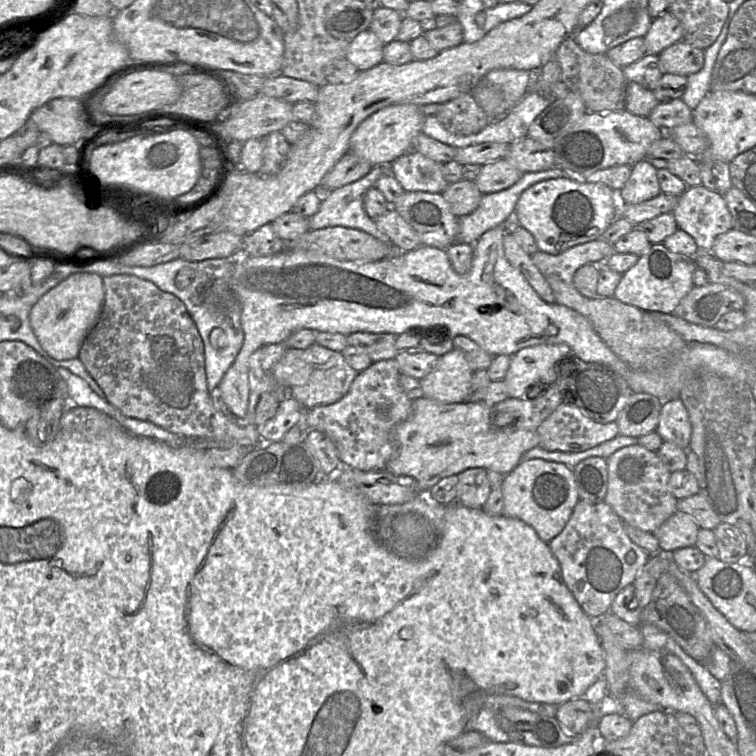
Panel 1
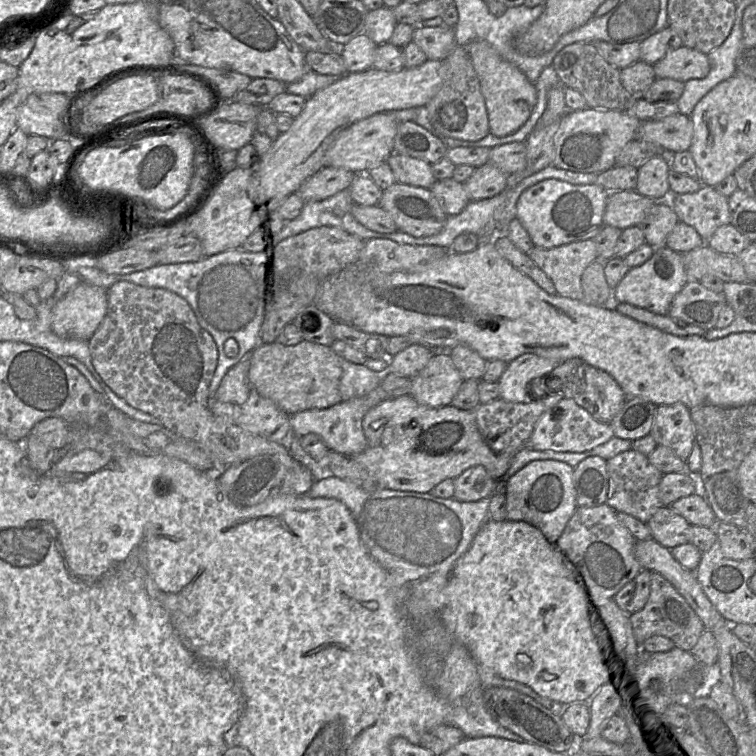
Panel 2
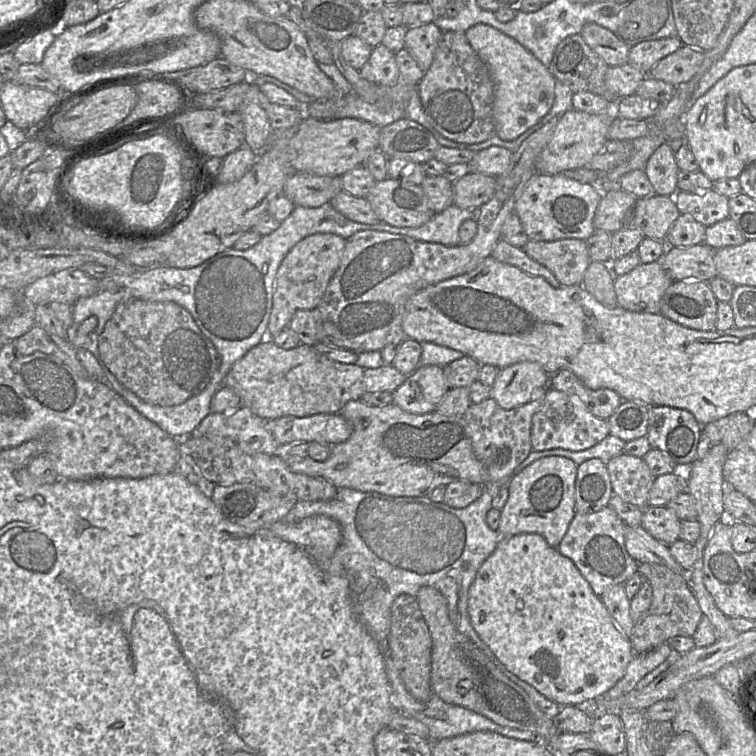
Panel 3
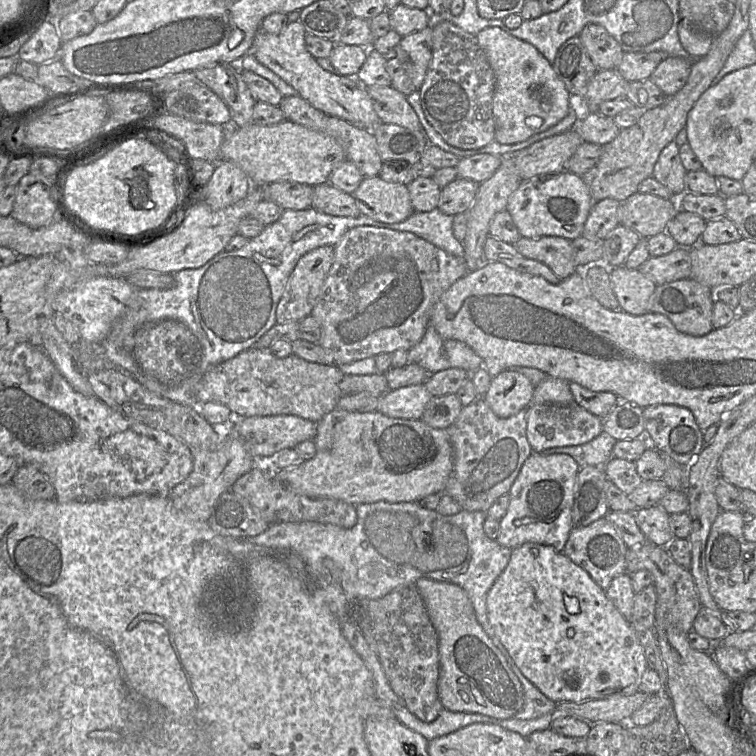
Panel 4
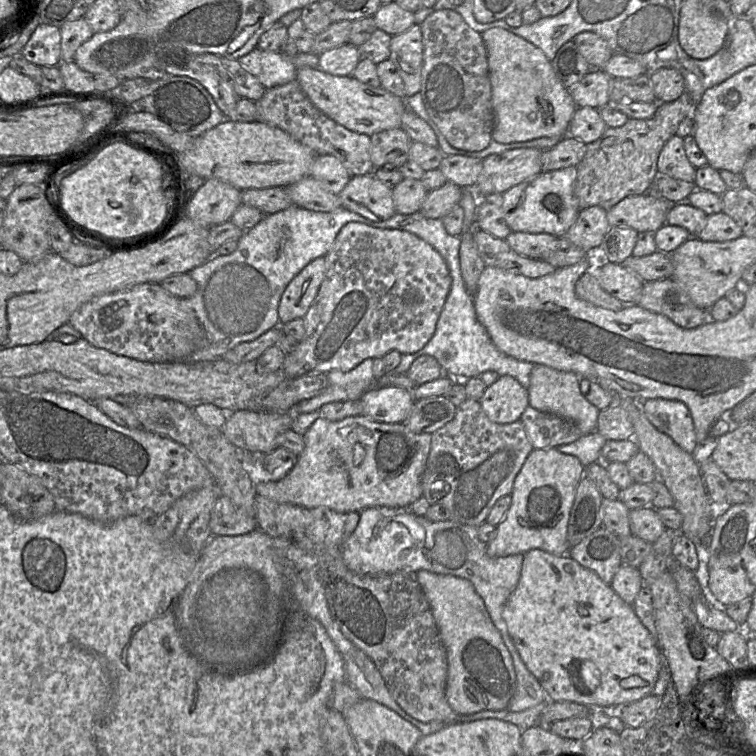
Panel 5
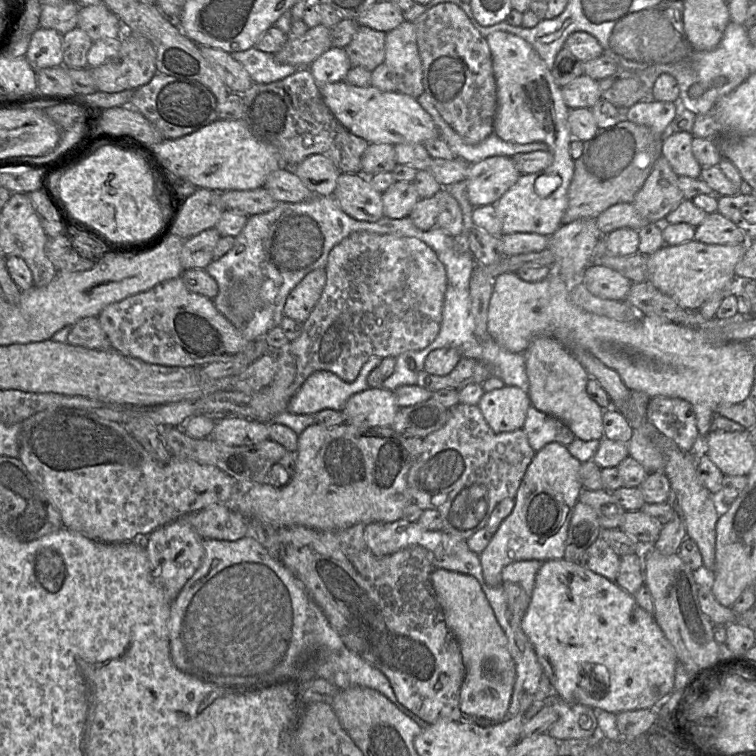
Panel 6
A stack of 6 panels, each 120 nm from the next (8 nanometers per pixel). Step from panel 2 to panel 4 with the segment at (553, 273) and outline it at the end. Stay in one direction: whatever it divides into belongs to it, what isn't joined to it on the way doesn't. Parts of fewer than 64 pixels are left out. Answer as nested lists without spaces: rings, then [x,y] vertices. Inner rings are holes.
[[[558,236],[521,237],[513,247],[524,257],[548,266],[561,280],[579,270],[575,261],[575,251],[569,239]]]

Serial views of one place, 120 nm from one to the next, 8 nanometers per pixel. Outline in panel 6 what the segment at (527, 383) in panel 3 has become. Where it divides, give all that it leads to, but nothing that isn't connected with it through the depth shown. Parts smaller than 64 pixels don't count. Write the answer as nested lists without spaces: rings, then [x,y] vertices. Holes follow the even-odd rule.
[[[505,385],[484,392],[477,405],[490,428],[501,433],[523,427],[531,402],[527,392],[516,386]]]

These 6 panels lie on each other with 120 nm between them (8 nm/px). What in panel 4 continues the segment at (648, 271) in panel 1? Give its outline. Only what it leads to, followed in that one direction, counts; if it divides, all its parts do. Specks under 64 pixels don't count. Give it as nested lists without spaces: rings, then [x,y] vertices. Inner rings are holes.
[[[625,266],[610,268],[610,280],[620,309],[631,315],[650,312],[650,303],[656,283],[638,269]]]

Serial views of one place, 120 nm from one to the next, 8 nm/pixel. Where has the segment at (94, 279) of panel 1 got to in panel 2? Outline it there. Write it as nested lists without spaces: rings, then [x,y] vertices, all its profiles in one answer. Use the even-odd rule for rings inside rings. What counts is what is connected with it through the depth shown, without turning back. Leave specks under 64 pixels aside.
[[[79,283],[54,303],[51,330],[61,339],[89,340],[106,312],[106,289]]]

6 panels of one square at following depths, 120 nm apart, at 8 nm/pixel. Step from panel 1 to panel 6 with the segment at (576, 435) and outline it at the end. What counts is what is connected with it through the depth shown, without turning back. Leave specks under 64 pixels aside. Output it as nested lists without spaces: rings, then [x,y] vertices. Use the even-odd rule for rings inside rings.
[[[530,405],[522,427],[530,447],[536,452],[550,442],[567,446],[575,436],[569,427],[554,416]]]

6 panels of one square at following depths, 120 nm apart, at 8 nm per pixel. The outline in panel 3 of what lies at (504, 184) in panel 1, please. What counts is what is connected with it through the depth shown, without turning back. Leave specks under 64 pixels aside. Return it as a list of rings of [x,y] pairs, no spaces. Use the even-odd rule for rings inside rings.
[[[469,172],[453,183],[453,205],[478,211],[497,190],[497,178]]]

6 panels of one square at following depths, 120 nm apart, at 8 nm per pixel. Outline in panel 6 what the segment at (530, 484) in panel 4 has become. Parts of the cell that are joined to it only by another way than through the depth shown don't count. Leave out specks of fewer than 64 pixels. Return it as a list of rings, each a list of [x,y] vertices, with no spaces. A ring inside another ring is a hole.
[[[550,442],[535,452],[517,489],[513,510],[479,554],[483,577],[488,585],[499,586],[503,568],[512,562],[564,557],[569,523],[583,489],[579,479],[580,464],[565,445],[557,442]]]

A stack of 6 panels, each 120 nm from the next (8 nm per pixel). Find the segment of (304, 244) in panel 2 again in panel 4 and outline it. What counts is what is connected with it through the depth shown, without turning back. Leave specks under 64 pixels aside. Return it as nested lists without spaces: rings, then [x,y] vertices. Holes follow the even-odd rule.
[[[334,246],[315,248],[298,260],[278,302],[276,324],[310,316],[333,260]]]

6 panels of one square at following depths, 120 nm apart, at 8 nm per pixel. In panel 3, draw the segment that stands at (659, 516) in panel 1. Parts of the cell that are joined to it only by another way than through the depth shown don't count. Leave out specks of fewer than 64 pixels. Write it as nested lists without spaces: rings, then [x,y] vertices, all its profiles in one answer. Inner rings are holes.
[[[621,454],[607,463],[613,494],[645,510],[655,477],[643,458]]]

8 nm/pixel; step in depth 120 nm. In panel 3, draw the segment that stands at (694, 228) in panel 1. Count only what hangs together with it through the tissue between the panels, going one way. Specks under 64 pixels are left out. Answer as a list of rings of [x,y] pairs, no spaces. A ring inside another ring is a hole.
[[[714,188],[701,193],[678,190],[674,195],[679,212],[690,215],[706,227],[729,218],[728,200],[728,197],[719,194]]]

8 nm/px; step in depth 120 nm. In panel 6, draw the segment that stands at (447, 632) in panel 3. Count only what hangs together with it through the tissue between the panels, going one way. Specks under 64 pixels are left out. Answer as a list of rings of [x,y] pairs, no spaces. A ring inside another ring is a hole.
[[[434,569],[430,576],[435,597],[446,625],[458,641],[465,677],[460,689],[459,707],[468,715],[488,718],[494,723],[506,719],[515,683],[515,663],[508,639],[478,580],[469,574]]]

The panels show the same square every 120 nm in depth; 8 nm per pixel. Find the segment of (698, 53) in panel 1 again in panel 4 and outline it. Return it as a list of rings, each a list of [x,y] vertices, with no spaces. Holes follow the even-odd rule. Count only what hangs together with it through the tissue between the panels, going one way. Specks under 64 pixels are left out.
[[[668,57],[655,68],[649,78],[669,97],[684,87],[692,64],[691,60],[683,57]]]

